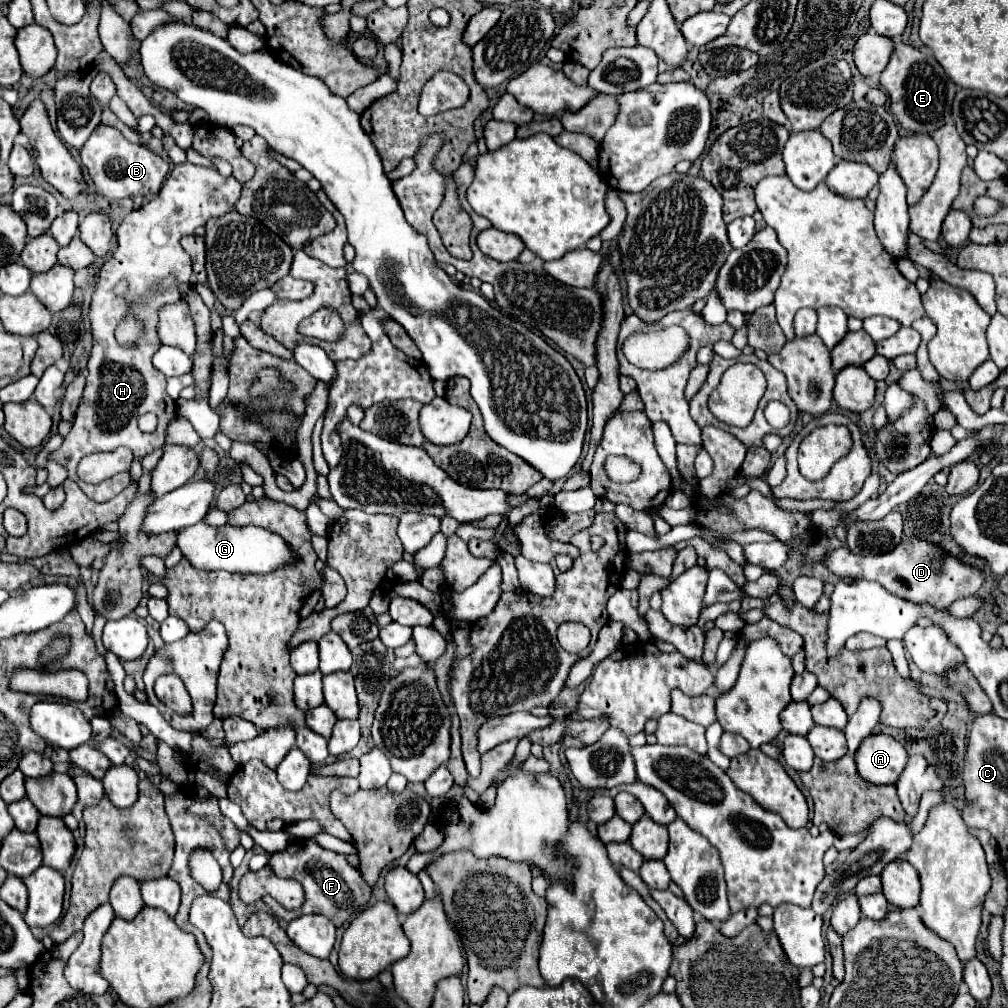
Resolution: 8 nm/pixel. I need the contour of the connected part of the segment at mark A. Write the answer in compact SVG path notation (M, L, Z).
M871 734L855 752L857 772L871 784L895 784L907 764L905 748L885 734Z

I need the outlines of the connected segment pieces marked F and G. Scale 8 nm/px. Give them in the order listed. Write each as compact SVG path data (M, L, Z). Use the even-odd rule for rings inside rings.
M303 838L291 840L287 850L271 856L269 866L277 876L295 878L305 888L305 902L297 910L287 910L269 896L263 898L263 902L273 910L273 914L283 918L285 922L291 922L303 914L321 914L321 916L327 916L339 928L345 922L349 922L359 910L363 910L371 896L371 888L363 882L357 868L353 864L349 864L343 854L325 850L313 840L303 840Z
M199 522L189 528L177 530L177 546L181 548L183 556L195 566L203 570L227 570L227 572L241 572L241 574L265 574L277 570L283 564L293 562L293 552L287 548L281 536L267 532L257 526L237 528L237 526L207 526Z

